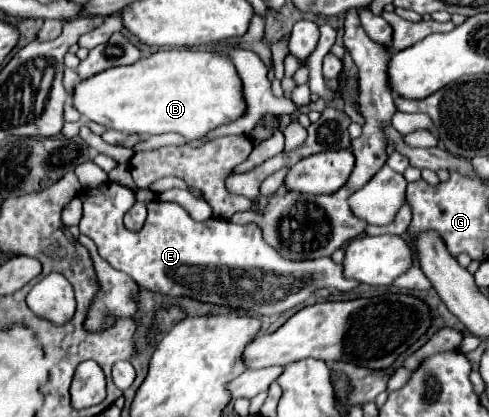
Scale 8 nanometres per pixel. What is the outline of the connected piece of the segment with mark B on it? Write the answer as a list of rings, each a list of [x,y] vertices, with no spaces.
[[[158,50],[130,66],[112,66],[82,80],[72,92],[74,108],[92,122],[124,134],[178,132],[188,140],[234,122],[246,112],[242,82],[228,58],[200,50]]]

